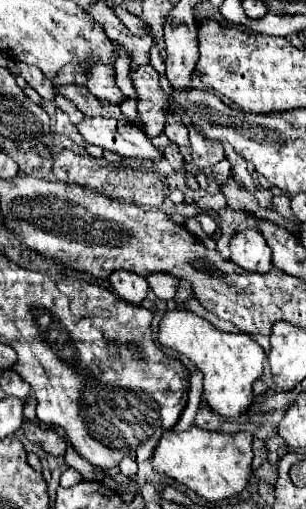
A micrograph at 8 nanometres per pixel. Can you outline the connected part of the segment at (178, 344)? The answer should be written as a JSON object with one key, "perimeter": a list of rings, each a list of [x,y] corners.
{"perimeter":[[[169,311],[161,321],[159,341],[177,353],[183,353],[203,371],[203,399],[213,413],[223,417],[239,417],[249,411],[255,399],[251,387],[261,377],[265,363],[265,351],[249,335],[221,333],[207,319],[201,319],[195,313]]]}

